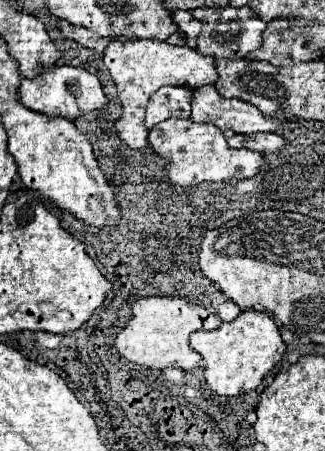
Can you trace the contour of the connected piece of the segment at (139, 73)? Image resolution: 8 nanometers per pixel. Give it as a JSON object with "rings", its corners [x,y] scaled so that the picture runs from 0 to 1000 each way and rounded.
{"rings":[[[345,89],[314,124],[314,137],[338,169],[357,182],[363,217],[375,226],[375,253],[351,271],[351,284],[363,293],[363,306],[406,333],[425,333],[449,341],[462,328],[455,319],[455,284],[443,279],[443,239],[462,222],[462,213],[523,186],[523,191],[578,191],[578,195],[622,195],[665,182],[665,155],[658,155],[658,129],[609,120],[597,106],[578,102],[535,102],[517,93],[486,89]]]}

